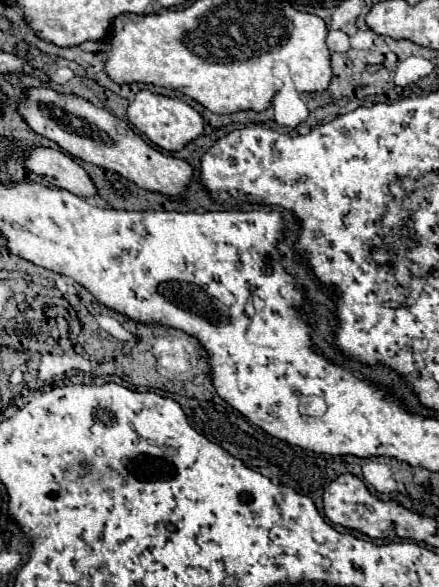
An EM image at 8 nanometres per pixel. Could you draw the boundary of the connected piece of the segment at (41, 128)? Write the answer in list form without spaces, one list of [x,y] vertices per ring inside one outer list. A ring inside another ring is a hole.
[[[27,87],[19,95],[17,113],[21,115],[27,125],[55,141],[63,151],[69,155],[89,161],[93,165],[105,167],[109,171],[115,171],[117,175],[135,181],[139,187],[149,191],[165,193],[173,199],[177,199],[185,187],[185,183],[191,179],[193,169],[187,161],[169,157],[153,147],[149,147],[123,119],[113,115],[109,109],[93,105],[91,101],[73,95],[73,93],[59,93],[51,87]]]

